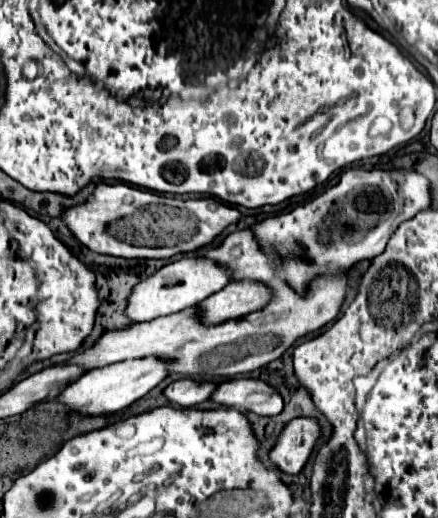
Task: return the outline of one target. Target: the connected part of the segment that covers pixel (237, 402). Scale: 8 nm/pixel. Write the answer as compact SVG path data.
M255 378L227 380L219 384L211 398L223 406L231 406L241 412L255 412L259 416L277 416L283 408L281 394Z

